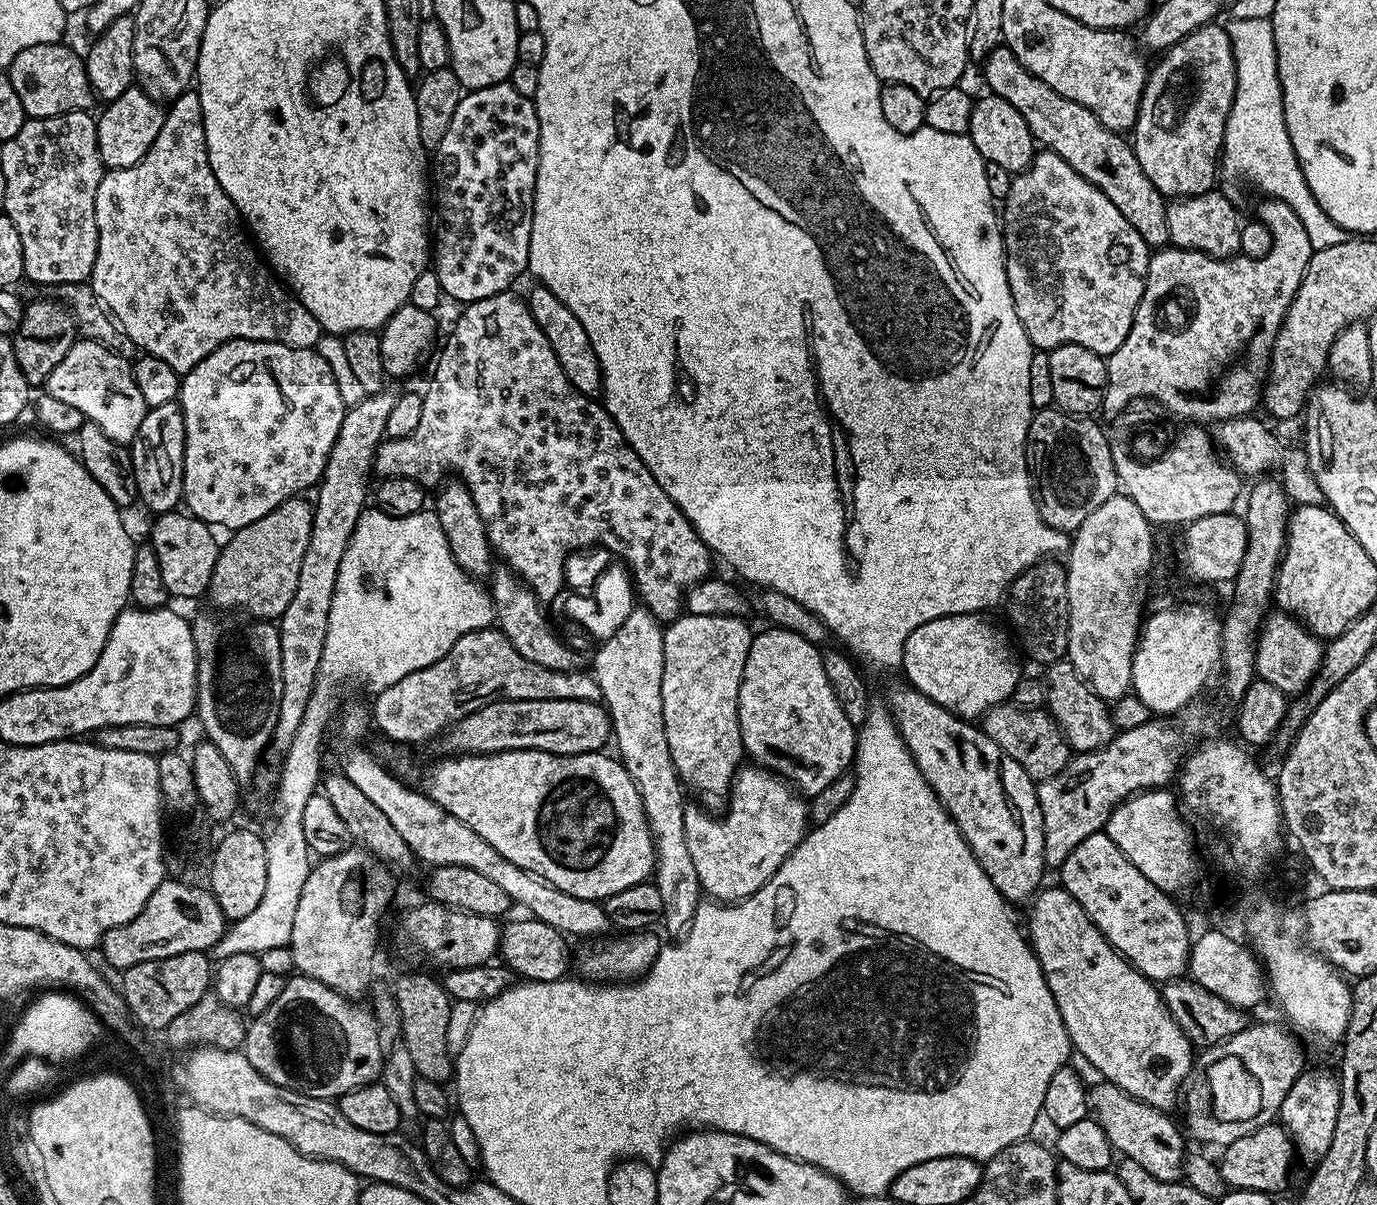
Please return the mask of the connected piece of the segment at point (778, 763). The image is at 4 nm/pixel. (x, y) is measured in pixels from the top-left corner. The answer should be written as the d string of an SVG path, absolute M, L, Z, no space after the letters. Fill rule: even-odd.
M766 628L765 632L757 631L753 635L742 674L738 694L740 737L749 761L775 772L810 798L853 767L858 732L850 718L842 714L842 706L838 706L838 698L834 698L834 690L830 690L830 681L822 666L821 649L790 629Z

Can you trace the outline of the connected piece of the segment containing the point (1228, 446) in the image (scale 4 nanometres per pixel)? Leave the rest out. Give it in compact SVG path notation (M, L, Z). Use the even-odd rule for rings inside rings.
M1255 415L1242 416L1238 420L1222 420L1215 425L1214 443L1226 457L1229 464L1240 473L1241 477L1260 478L1265 474L1272 474L1277 468L1280 485L1288 495L1293 505L1325 503L1322 490L1308 468L1307 455L1295 452L1292 448L1283 448L1280 440L1260 420L1255 420ZM1300 455L1300 456L1299 456Z

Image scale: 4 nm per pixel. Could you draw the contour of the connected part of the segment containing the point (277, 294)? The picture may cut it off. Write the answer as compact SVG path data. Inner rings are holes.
M189 90L171 101L170 107L164 114L162 130L158 130L158 138L154 146L150 146L143 160L129 168L113 168L105 171L94 202L94 218L98 226L98 250L90 277L94 294L108 310L112 320L133 340L141 353L162 358L162 362L174 366L176 372L183 374L190 371L194 366L198 366L198 362L202 362L202 358L206 358L218 346L231 340L269 340L291 348L315 348L320 340L322 335L320 323L316 321L314 314L310 314L310 310L306 310L306 306L302 306L302 302L277 279L273 269L262 259L261 253L254 247L241 221L240 211L234 206L226 190L222 190L218 178L214 178L214 170L210 166L210 158L206 150L206 130L199 91Z

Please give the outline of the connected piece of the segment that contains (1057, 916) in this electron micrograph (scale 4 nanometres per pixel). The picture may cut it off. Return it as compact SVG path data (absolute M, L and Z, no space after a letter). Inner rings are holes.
M1063 886L1055 887L1037 891L1031 901L1026 939L1044 971L1050 994L1054 994L1054 1002L1062 1014L1073 1049L1081 1052L1085 1062L1093 1064L1107 1083L1116 1084L1123 1092L1150 1106L1172 1110L1184 1079L1194 1072L1193 1044L1164 1005L1161 989L1113 948L1098 926L1094 926L1086 910L1082 910L1080 903Z

